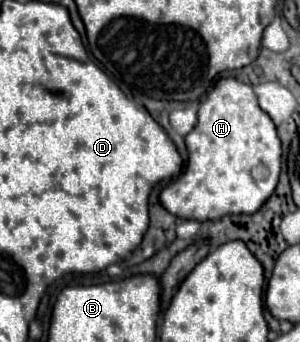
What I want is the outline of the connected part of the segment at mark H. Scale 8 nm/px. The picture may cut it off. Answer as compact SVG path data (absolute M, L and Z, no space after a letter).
M231 77L221 79L201 103L197 127L185 137L185 145L189 149L185 173L163 187L159 195L161 205L171 215L197 221L213 221L225 215L253 215L273 195L281 171L281 139L271 117L261 111L251 85Z

